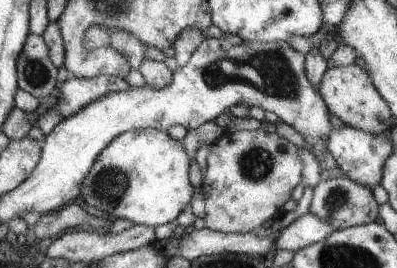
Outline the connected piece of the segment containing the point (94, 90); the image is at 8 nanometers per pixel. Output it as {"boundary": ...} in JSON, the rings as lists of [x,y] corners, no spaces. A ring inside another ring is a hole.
{"boundary":[[[70,75],[57,89],[58,102],[50,110],[58,111],[62,117],[77,114],[93,101],[110,92],[131,89],[124,79],[111,75],[101,75],[92,79],[84,79]]]}

